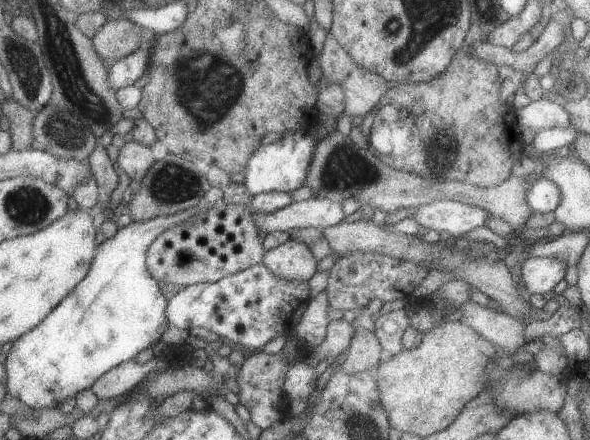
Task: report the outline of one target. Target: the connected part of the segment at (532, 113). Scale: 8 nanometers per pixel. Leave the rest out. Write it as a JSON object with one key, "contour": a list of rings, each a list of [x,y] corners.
{"contour":[[[544,97],[530,100],[522,109],[513,110],[518,126],[524,125],[528,129],[552,129],[553,127],[573,127],[570,115],[562,109],[560,101],[550,101]]]}

